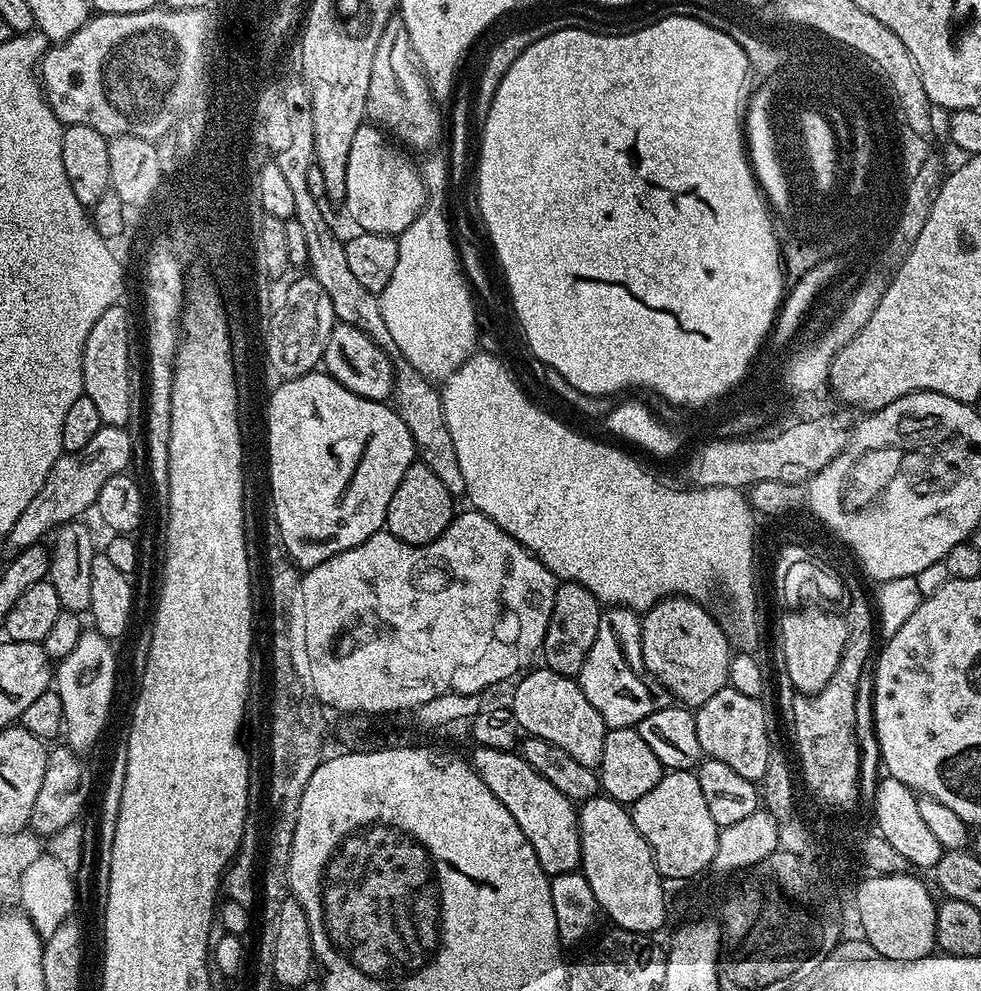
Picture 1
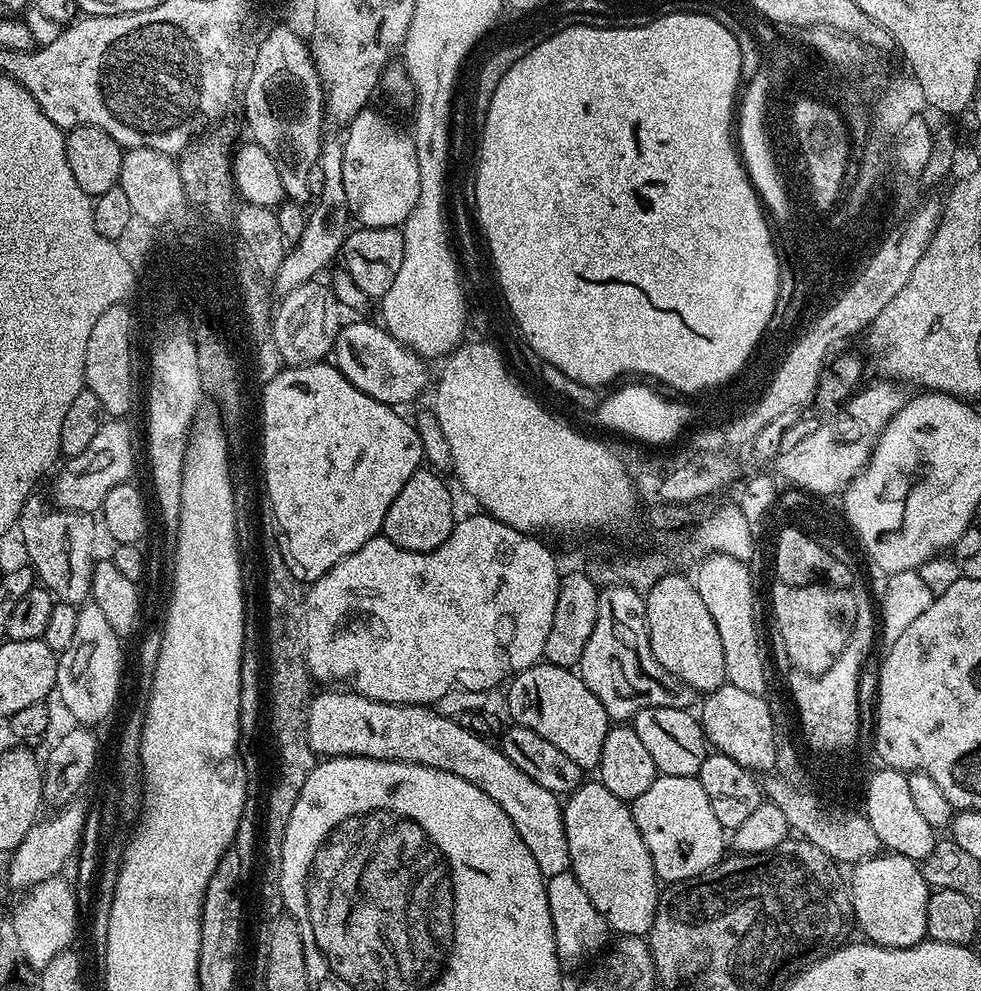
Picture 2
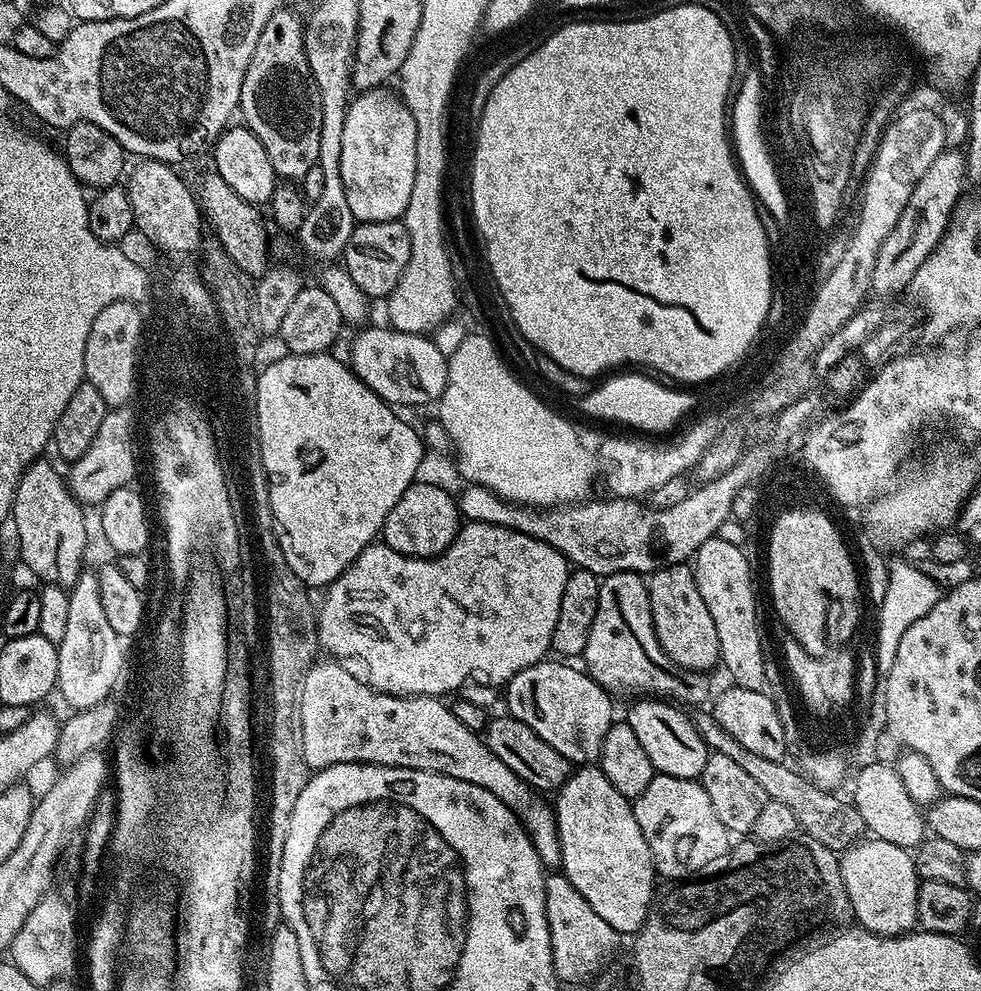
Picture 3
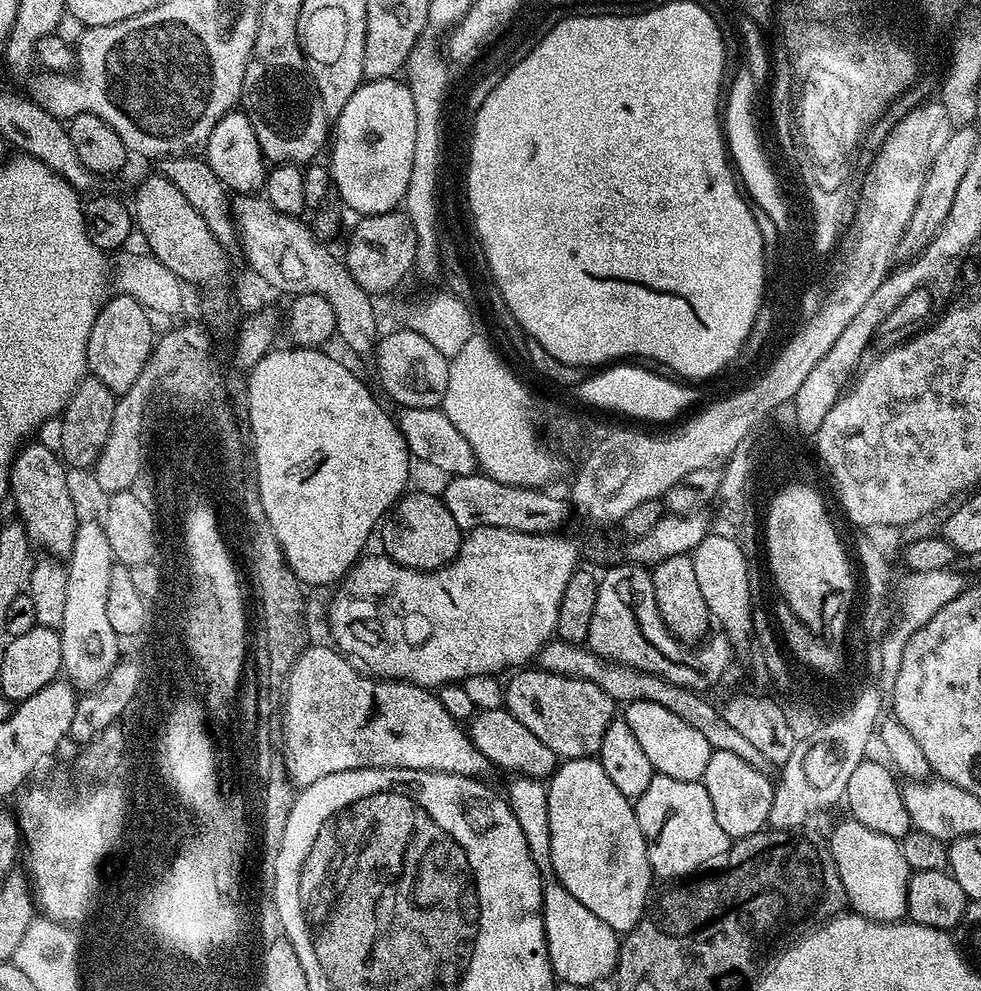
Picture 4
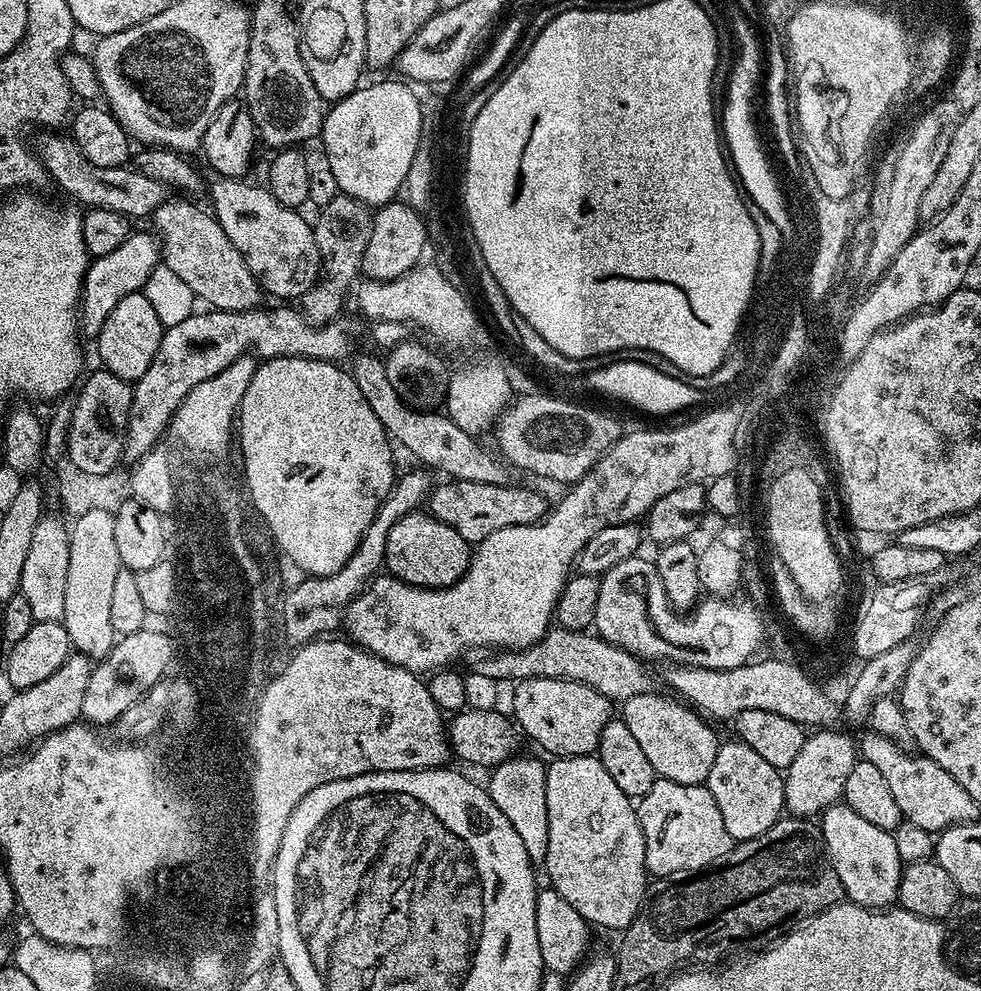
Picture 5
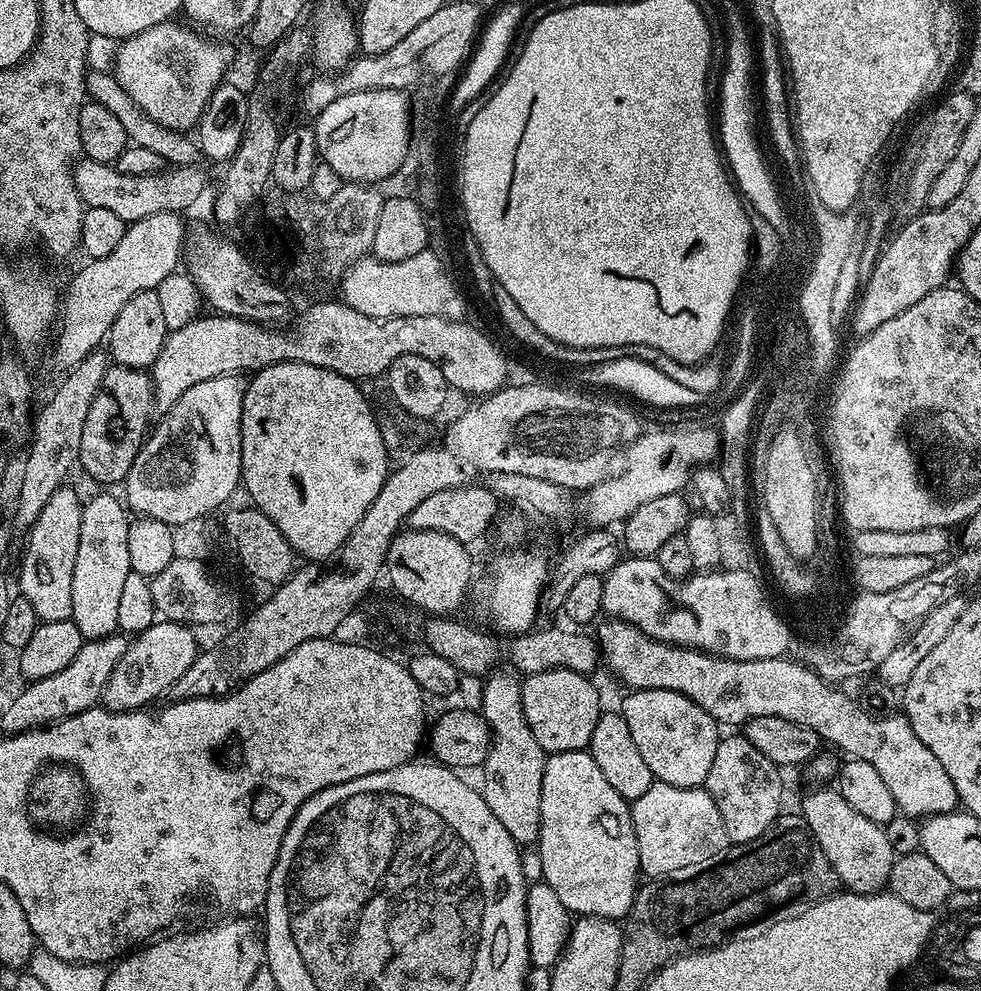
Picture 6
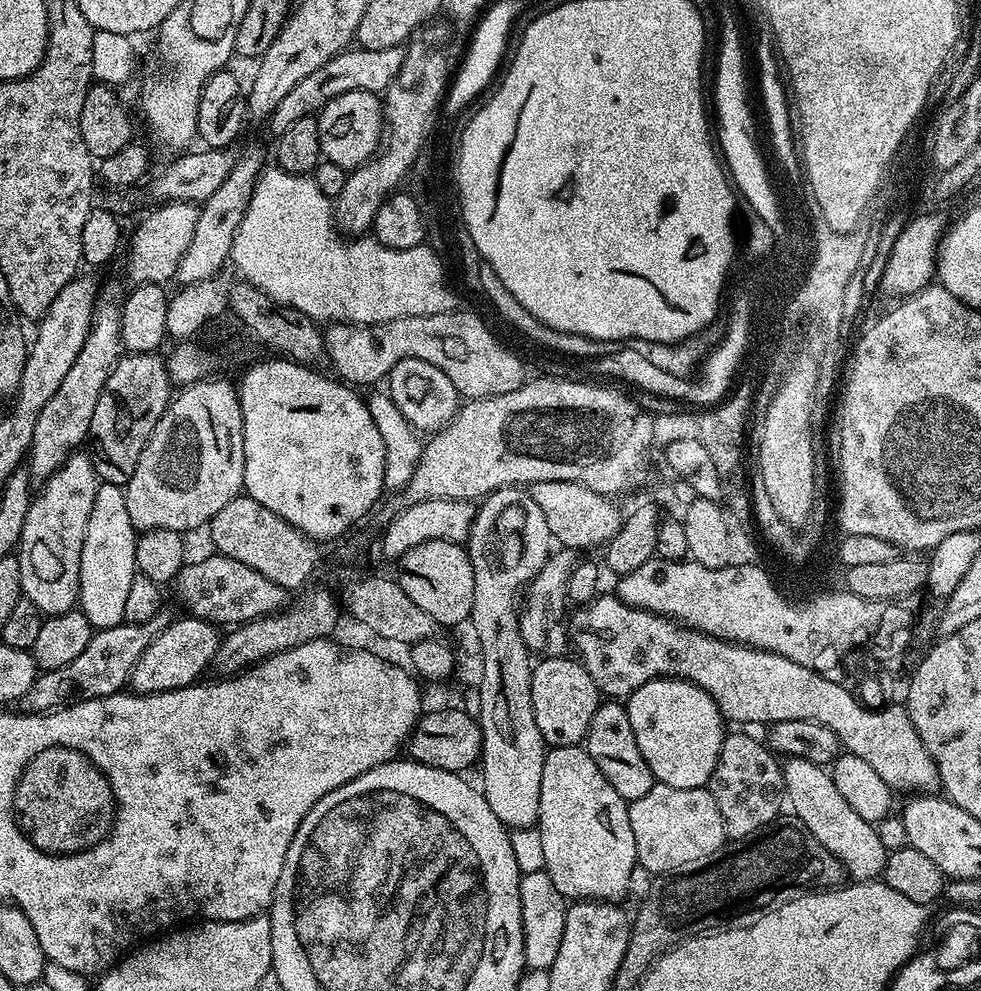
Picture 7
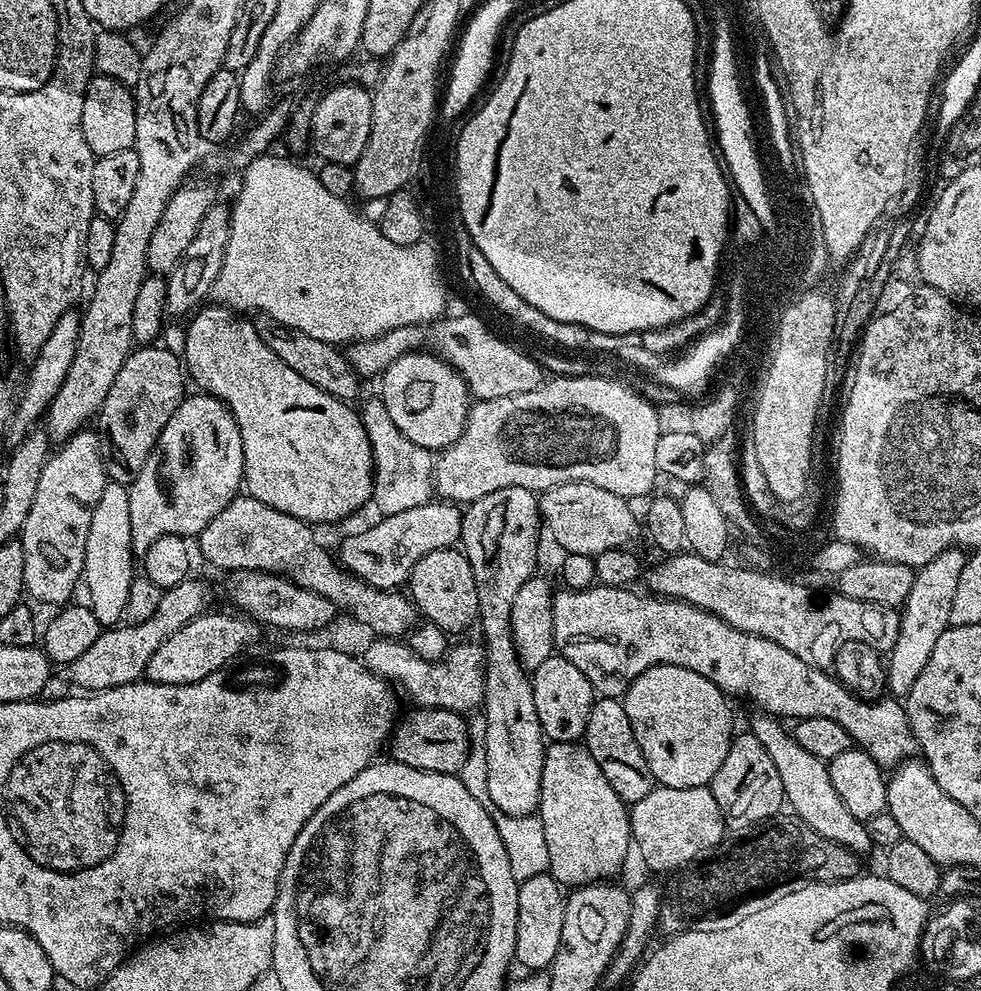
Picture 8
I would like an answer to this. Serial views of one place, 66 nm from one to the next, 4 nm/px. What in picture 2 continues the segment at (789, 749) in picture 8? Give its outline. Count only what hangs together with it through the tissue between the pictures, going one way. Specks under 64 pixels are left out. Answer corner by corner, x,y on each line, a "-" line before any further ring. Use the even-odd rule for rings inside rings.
881,854
863,860
851,872
852,915
871,943
881,944
883,948
909,948
927,937
926,902
930,889
917,861

